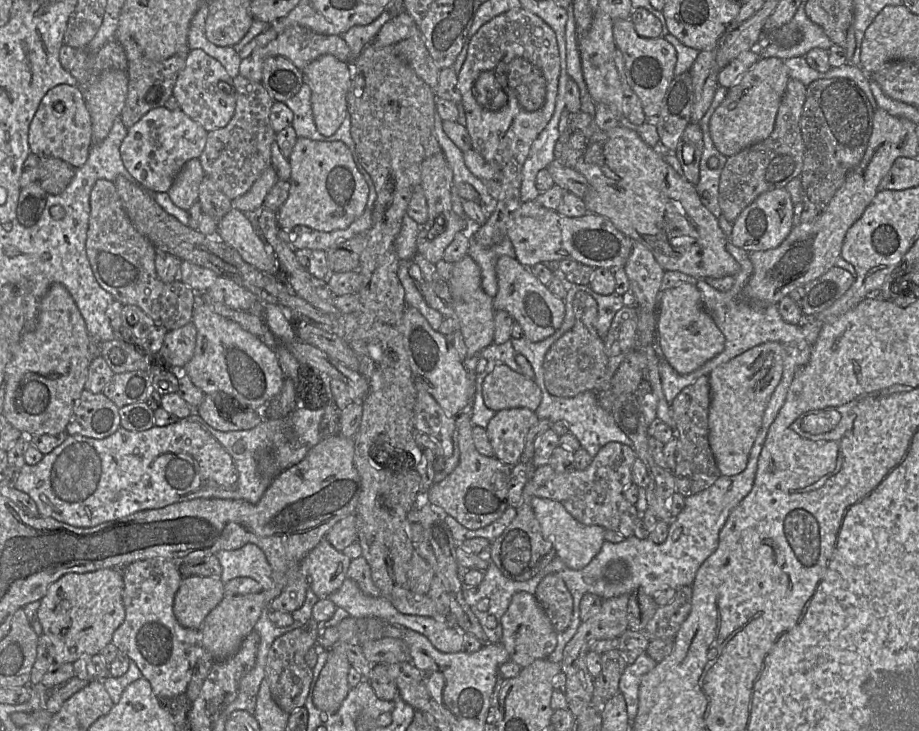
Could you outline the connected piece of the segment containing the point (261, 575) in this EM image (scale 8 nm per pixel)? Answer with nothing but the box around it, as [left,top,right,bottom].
[217,543,273,590]

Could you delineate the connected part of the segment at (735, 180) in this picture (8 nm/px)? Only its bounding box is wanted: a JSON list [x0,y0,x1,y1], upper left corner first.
[719,79,807,223]

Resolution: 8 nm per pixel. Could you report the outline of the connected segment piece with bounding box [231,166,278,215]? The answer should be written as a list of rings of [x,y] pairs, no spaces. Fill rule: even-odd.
[[[270,166],[263,171],[251,188],[242,196],[231,201],[236,208],[249,215],[256,215],[263,207],[265,197],[278,180],[275,169]]]

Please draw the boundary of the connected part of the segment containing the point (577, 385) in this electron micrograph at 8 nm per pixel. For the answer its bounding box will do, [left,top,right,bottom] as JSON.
[544,291,613,397]

